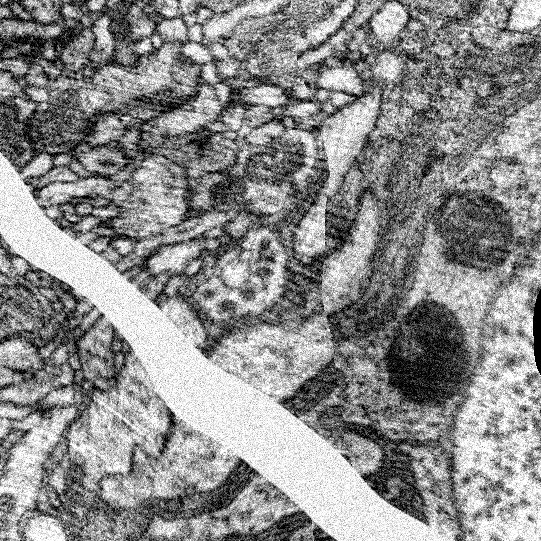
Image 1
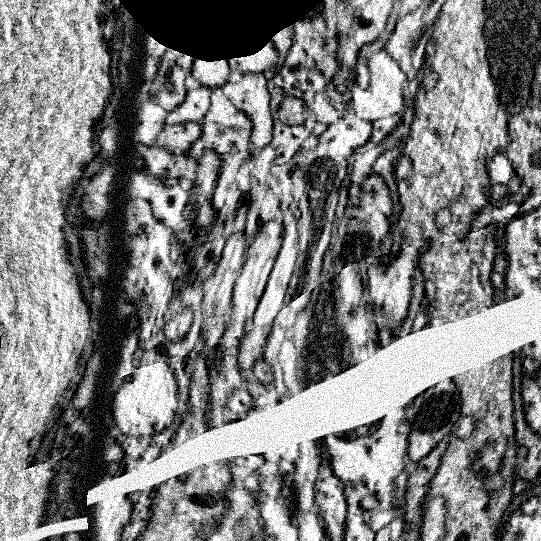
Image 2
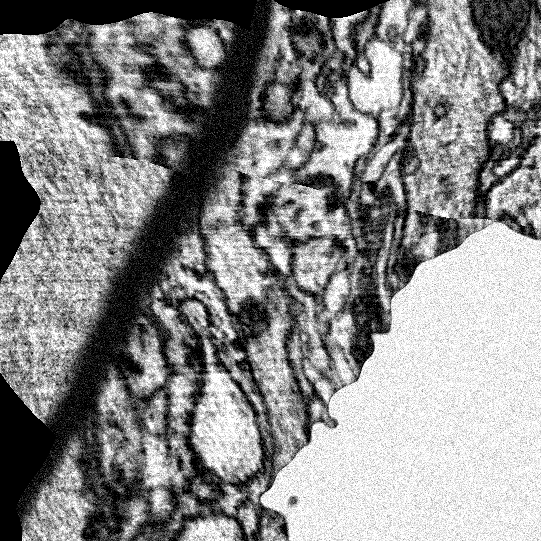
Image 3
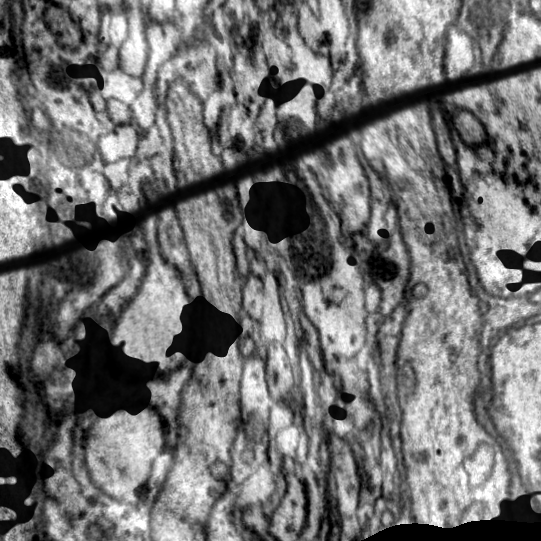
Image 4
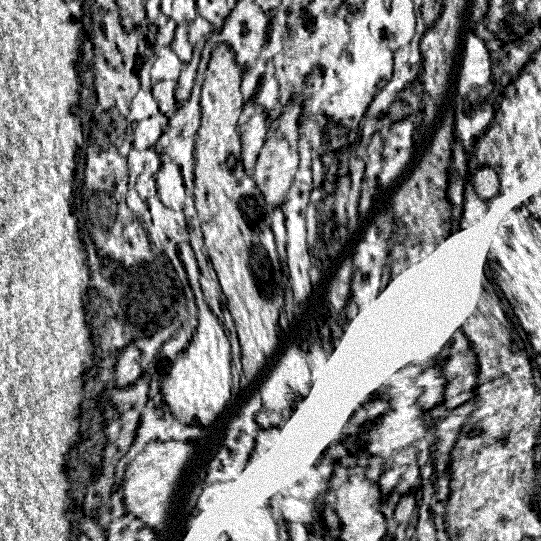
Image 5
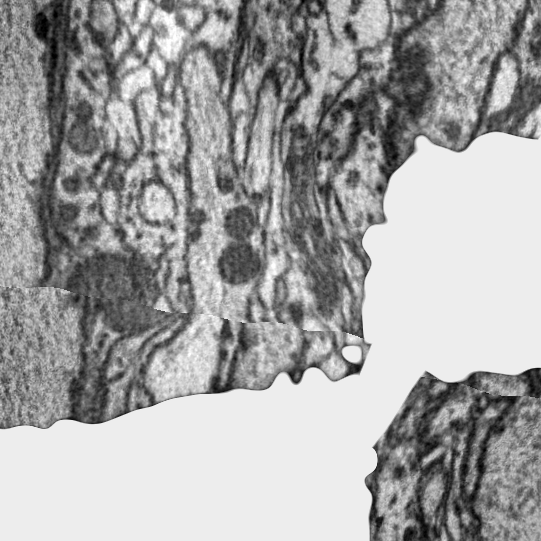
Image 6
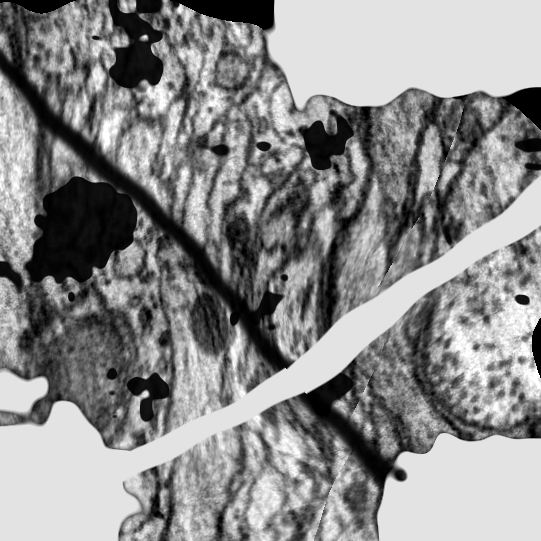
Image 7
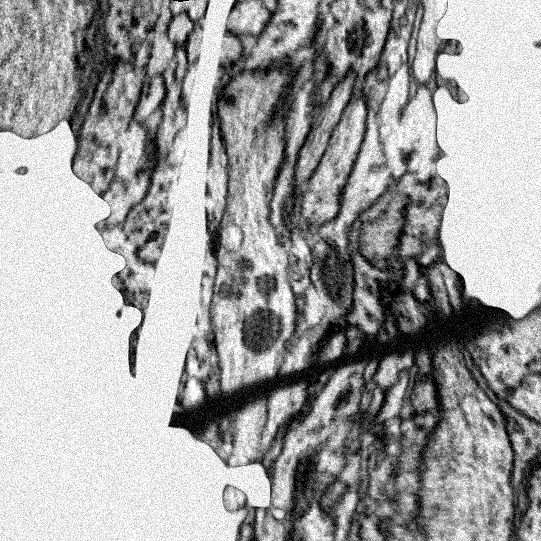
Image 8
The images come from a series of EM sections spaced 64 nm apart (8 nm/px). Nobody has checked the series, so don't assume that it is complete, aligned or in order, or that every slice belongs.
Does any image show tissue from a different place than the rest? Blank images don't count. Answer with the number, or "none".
1

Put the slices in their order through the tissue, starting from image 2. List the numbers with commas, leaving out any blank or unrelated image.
2, 3, 4, 5, 6, 7, 8

